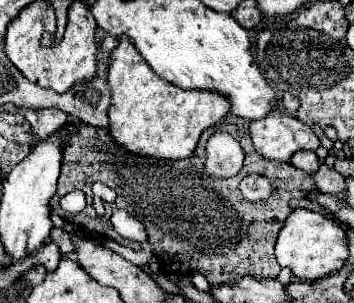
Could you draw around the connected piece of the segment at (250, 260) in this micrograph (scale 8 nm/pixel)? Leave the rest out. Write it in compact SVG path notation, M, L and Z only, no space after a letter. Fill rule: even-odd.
M68 124L60 130L62 138L62 172L58 178L56 196L50 200L50 206L68 222L88 228L96 234L104 234L116 240L122 246L130 246L140 250L140 244L128 242L118 232L114 232L110 224L110 216L114 208L124 208L128 214L136 216L144 222L148 230L148 240L160 266L166 274L188 274L202 272L212 286L222 282L238 280L246 274L254 278L276 278L280 272L278 260L274 258L274 242L278 232L282 230L286 218L290 216L288 202L292 198L304 198L308 192L316 192L314 182L308 178L304 170L294 168L290 162L266 162L262 154L258 154L250 142L248 130L244 126L220 124L218 128L208 128L198 142L198 150L186 160L158 160L150 156L130 154L116 142L112 142L110 132L106 128L94 128L90 124ZM224 130L234 134L234 138L242 144L246 160L234 178L214 180L204 174L206 160L206 140L212 132ZM244 172L262 172L268 176L278 192L272 194L266 202L248 202L242 198L238 190ZM102 182L116 190L116 202L106 208L104 216L98 216L92 208L92 184ZM70 190L82 190L86 194L86 208L80 214L68 214L60 208L60 198Z

